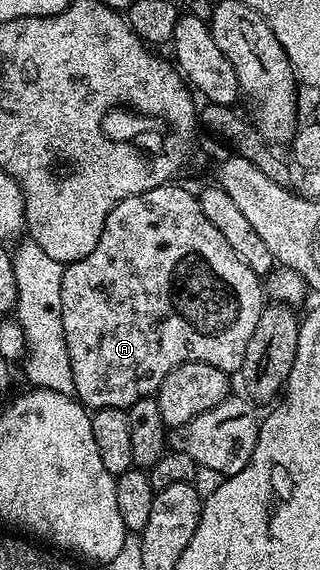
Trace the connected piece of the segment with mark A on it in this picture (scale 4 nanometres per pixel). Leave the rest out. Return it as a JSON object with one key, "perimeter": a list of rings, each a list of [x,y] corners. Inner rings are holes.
{"perimeter":[[[166,184],[156,186],[147,192],[139,192],[135,196],[127,196],[123,201],[116,202],[103,224],[103,232],[99,236],[99,244],[91,248],[83,260],[71,262],[63,272],[63,288],[61,289],[61,311],[63,312],[63,332],[67,340],[67,352],[71,360],[71,376],[75,380],[73,394],[82,406],[90,411],[103,408],[119,408],[128,410],[139,399],[156,395],[157,389],[163,384],[167,372],[171,372],[184,362],[202,362],[226,372],[240,371],[243,356],[247,356],[247,340],[251,340],[251,332],[255,332],[255,324],[259,324],[259,316],[263,309],[263,282],[258,274],[231,248],[231,244],[203,216],[203,208],[196,197],[188,194],[181,186]]]}

